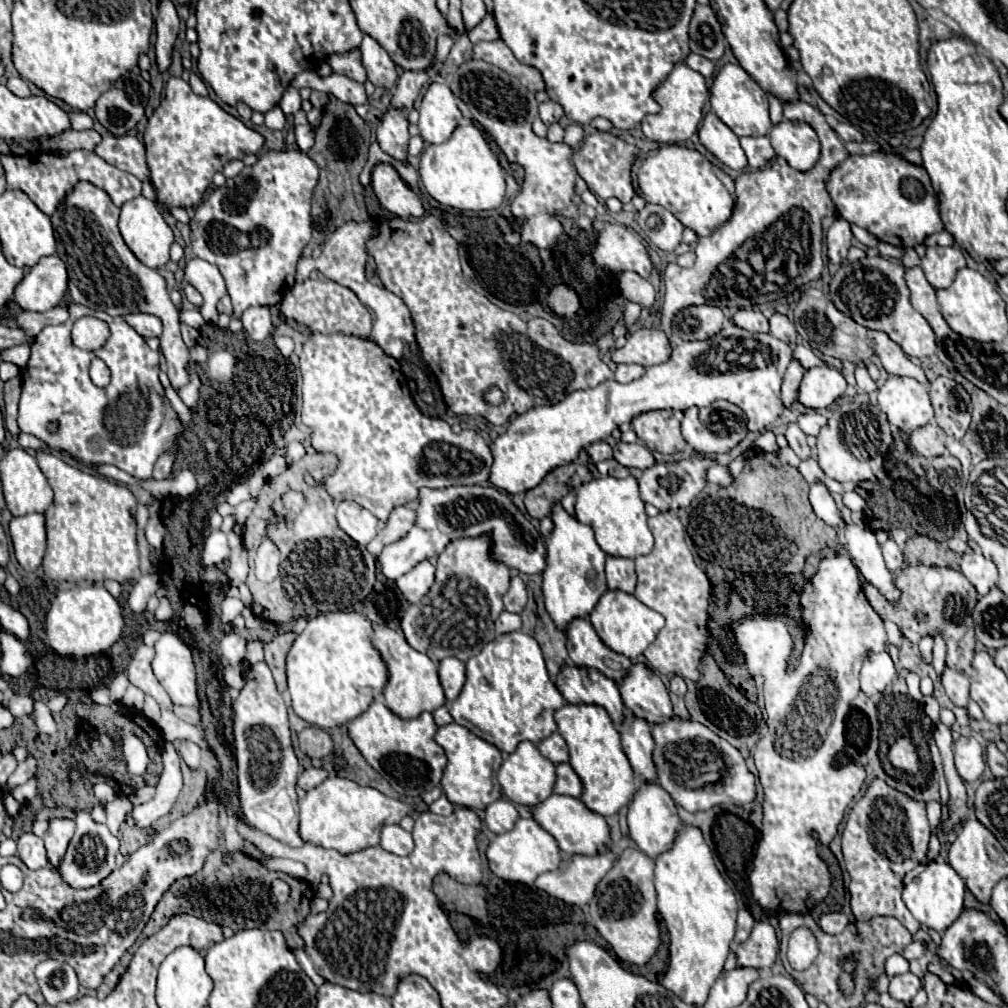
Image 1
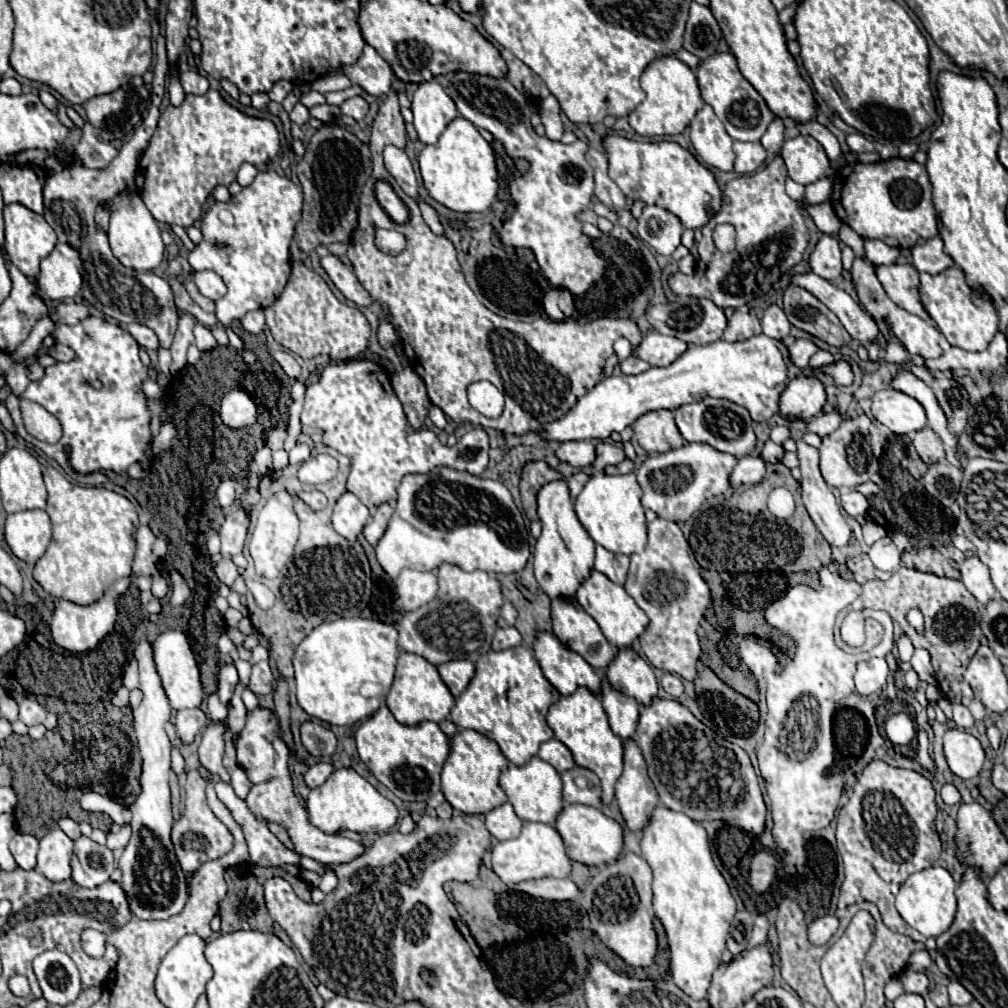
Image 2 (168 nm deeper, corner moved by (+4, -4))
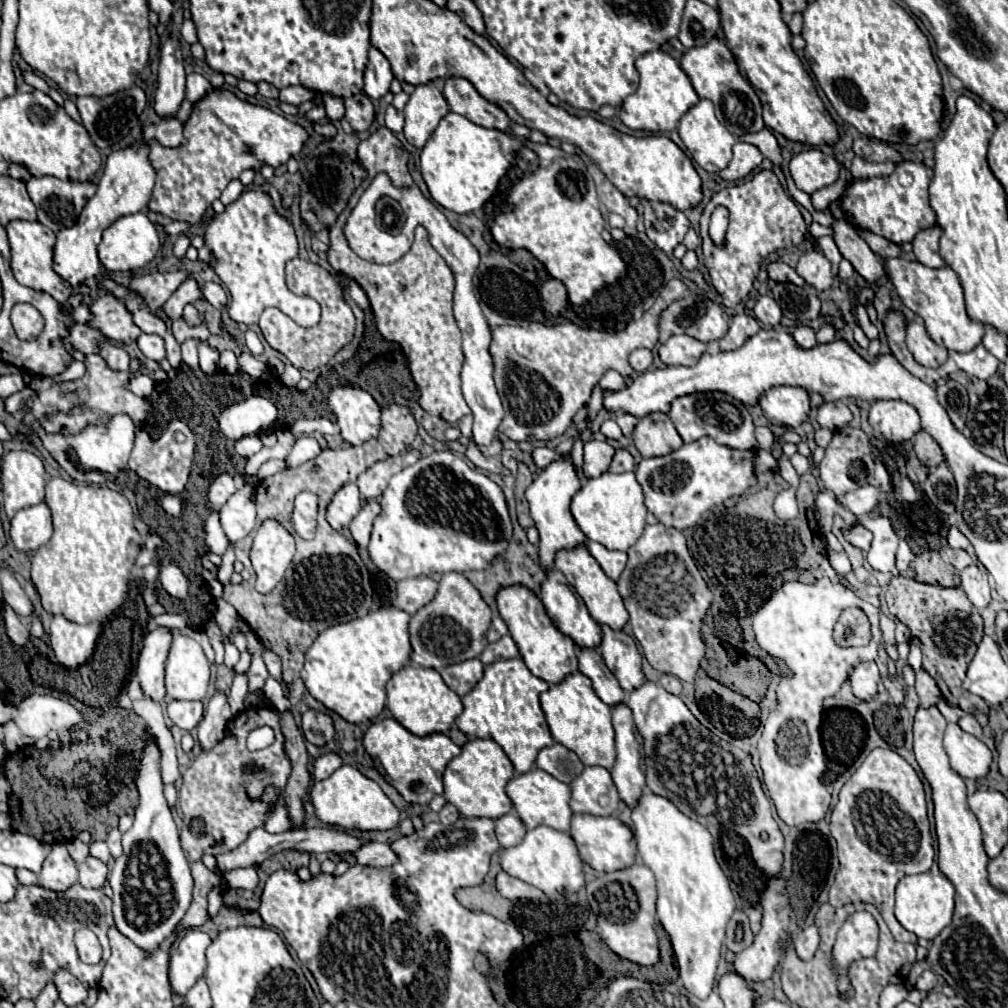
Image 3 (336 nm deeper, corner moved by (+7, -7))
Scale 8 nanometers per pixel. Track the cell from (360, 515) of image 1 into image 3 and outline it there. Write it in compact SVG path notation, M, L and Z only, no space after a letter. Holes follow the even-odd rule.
M355 484L343 486L327 506L327 522L337 530L343 532L351 520L359 514L361 510L361 500L359 500L359 490Z

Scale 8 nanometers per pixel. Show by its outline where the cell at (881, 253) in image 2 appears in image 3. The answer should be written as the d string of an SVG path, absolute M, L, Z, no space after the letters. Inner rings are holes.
M883 258L879 260L887 266L887 272L893 278L893 286L901 298L901 302L913 310L917 316L923 318L925 328L933 342L939 346L945 346L955 352L971 352L977 344L981 344L985 334L985 324L979 320L973 320L965 310L963 300L963 288L959 284L959 276L949 268L927 268L919 262L911 262L905 258Z

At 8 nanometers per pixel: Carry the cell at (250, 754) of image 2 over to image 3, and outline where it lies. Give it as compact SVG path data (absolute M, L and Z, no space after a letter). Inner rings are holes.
M365 842L353 852L333 852L333 854L341 860L353 858L357 864L363 864L363 866L391 866L391 864L395 864L393 850L389 848L389 844L381 844L381 842Z

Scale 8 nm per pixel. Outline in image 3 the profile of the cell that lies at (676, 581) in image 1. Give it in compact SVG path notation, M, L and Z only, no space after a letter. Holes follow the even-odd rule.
M663 524L645 526L643 536L629 548L627 554L629 562L619 576L617 586L631 616L629 624L647 662L663 674L673 674L683 682L693 682L705 654L701 624L711 606L713 594L687 550L685 536Z

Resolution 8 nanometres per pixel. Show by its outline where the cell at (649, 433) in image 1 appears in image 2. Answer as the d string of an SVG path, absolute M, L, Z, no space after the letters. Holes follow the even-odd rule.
M658 409L642 415L634 425L634 437L648 453L666 453L684 445L684 439L674 423L672 411Z

